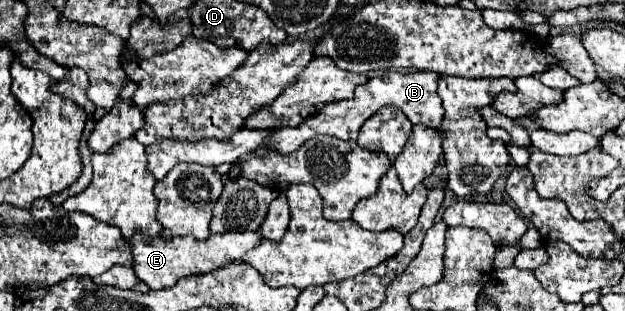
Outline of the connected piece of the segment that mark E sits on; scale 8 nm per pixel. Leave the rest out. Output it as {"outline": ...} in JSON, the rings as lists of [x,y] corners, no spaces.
{"outline":[[[134,232],[128,240],[132,250],[132,268],[140,282],[148,284],[150,290],[162,290],[166,286],[174,286],[178,278],[198,274],[198,272],[212,272],[222,266],[228,266],[240,260],[248,250],[258,246],[262,236],[258,232],[226,232],[226,234],[210,234],[208,240],[198,240],[192,236],[186,238],[172,238],[164,240],[160,236],[146,236],[144,232]]]}

